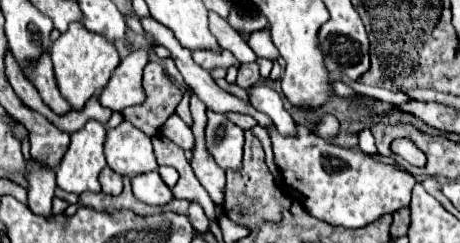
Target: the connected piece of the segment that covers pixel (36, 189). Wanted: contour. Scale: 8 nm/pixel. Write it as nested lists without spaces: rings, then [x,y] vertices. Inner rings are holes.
[[[34,165],[32,173],[28,175],[28,207],[36,215],[52,215],[52,197],[56,189],[54,171]]]

